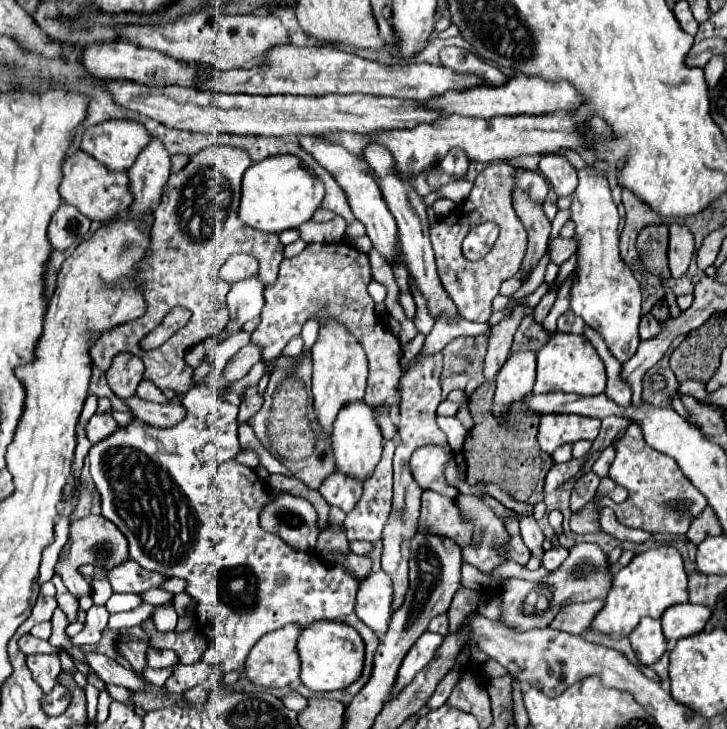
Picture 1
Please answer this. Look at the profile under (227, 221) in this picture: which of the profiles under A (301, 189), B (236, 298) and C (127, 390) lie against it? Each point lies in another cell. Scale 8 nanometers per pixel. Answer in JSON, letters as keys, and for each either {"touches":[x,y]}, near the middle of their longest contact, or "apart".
{"A":{"touches":[238,209]},"B":{"touches":[228,308]},"C":{"touches":[133,355]}}

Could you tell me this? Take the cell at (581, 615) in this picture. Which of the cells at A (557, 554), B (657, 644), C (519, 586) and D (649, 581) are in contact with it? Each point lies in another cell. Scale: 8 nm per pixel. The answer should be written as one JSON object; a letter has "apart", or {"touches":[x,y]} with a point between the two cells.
{"A":"apart","B":"apart","C":{"touches":[574,603]},"D":{"touches":[597,612]}}

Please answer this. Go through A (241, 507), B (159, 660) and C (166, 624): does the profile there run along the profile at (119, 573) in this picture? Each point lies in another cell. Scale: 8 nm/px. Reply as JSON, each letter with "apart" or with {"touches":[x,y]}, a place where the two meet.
{"A":{"touches":[147,569]},"B":"apart","C":"apart"}

